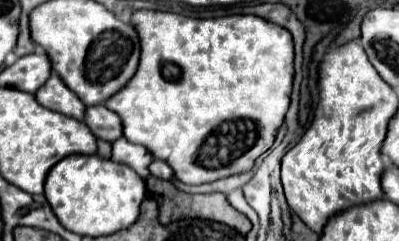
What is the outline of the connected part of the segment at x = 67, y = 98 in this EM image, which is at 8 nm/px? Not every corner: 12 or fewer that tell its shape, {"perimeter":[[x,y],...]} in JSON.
{"perimeter":[[53,72],[35,92],[41,106],[83,120],[85,104]]}

